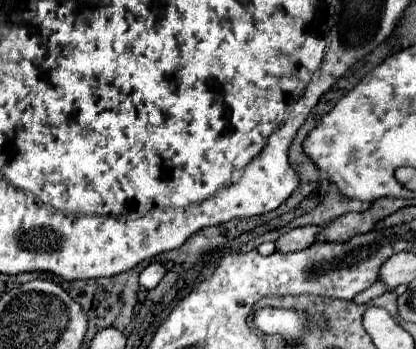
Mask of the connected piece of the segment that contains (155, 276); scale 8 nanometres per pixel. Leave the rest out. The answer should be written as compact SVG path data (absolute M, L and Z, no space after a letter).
M152 262L152 264L148 264L140 272L140 286L146 288L146 290L150 290L150 288L154 288L162 280L164 274L166 274L166 268L162 264L158 264L158 262Z

